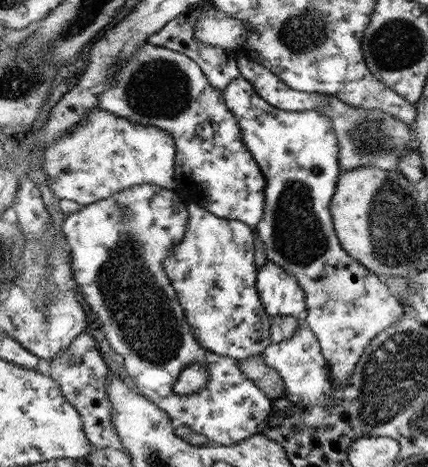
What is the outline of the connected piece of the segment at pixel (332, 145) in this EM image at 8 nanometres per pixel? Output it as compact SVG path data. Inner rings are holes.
M239 76L224 90L227 103L237 117L245 144L250 144L250 152L258 156L262 172L266 172L266 220L255 227L262 241L268 261L281 265L286 272L297 277L305 291L307 325L313 329L321 345L321 351L329 363L332 380L344 388L365 348L375 336L390 328L402 317L402 302L395 297L376 272L372 272L354 257L350 257L340 245L330 215L330 202L340 180L340 144L334 124L318 110L290 112L265 104L257 89L249 80Z

